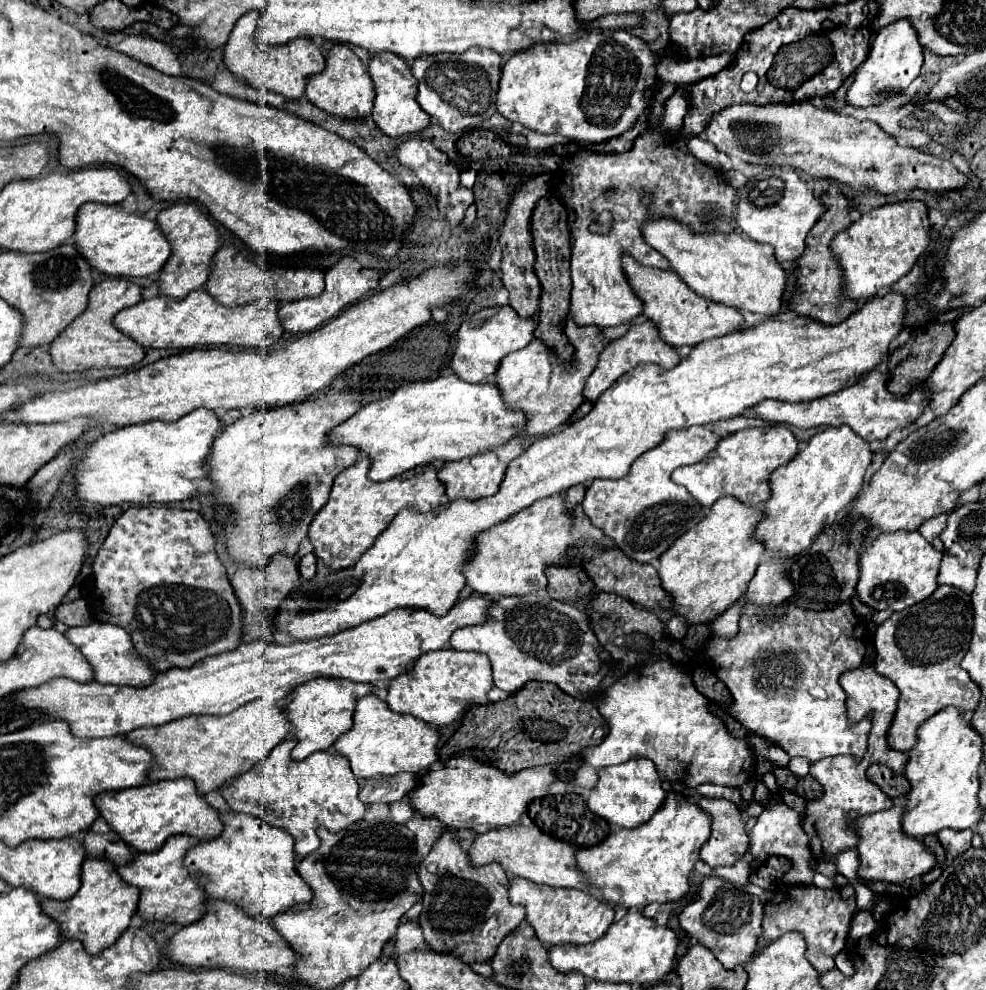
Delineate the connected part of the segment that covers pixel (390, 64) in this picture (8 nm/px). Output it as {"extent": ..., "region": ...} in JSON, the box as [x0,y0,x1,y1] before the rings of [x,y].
{"extent":[368,52,430,138],"region":[[[382,52],[370,60],[368,72],[370,72],[370,76],[374,80],[374,88],[376,88],[376,102],[374,102],[372,120],[386,136],[390,136],[390,138],[414,136],[414,134],[420,134],[424,128],[428,128],[430,116],[416,102],[416,92],[418,92],[416,78],[412,76],[410,68],[402,62],[402,58],[388,54],[388,52]]]}

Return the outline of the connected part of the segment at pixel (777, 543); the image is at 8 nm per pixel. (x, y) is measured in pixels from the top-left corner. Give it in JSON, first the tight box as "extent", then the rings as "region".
{"extent":[754,426,872,558],"region":[[[848,426],[828,428],[812,436],[808,446],[798,452],[794,460],[772,472],[768,480],[772,494],[762,506],[764,518],[754,530],[754,540],[762,542],[772,558],[792,558],[808,550],[812,540],[826,526],[834,524],[836,516],[856,498],[870,462],[872,452],[868,442],[856,436]]]}

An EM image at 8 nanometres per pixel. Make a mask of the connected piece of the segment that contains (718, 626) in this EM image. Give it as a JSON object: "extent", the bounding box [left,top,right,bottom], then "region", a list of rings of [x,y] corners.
{"extent":[710,606,740,638],"region":[[[730,606],[722,616],[718,616],[712,624],[710,624],[710,632],[714,634],[722,634],[724,638],[730,638],[732,634],[736,636],[738,632],[738,614],[740,608],[738,606]]]}

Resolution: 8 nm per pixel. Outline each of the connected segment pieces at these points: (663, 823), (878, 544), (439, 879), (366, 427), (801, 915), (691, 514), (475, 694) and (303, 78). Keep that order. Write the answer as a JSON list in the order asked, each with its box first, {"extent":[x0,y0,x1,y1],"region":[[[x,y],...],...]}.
[{"extent":[576,792,710,908],"region":[[[674,792],[668,794],[662,808],[642,826],[632,830],[616,830],[614,834],[606,836],[602,842],[590,848],[576,850],[576,866],[586,878],[586,884],[592,892],[596,892],[598,900],[610,906],[624,906],[624,908],[644,908],[650,902],[674,902],[680,900],[688,892],[688,874],[698,860],[698,850],[710,836],[710,816],[704,814],[698,806],[690,804],[688,800],[674,798]]]},{"extent":[856,532,942,610],"region":[[[894,532],[892,536],[876,536],[876,540],[860,556],[860,580],[856,596],[872,610],[904,610],[926,600],[936,590],[936,578],[942,552],[926,542],[918,532]]]},{"extent":[418,832,526,964],"region":[[[444,832],[430,854],[420,862],[418,878],[424,888],[420,926],[426,944],[434,952],[458,956],[466,964],[490,962],[504,936],[516,930],[526,916],[522,906],[510,904],[510,880],[500,864],[472,868],[466,850],[462,850],[450,832]]]},{"extent":[328,374,526,482],"region":[[[452,374],[448,378],[410,382],[406,386],[396,388],[388,398],[362,406],[344,424],[336,426],[334,432],[330,432],[328,442],[354,446],[358,448],[358,452],[364,452],[372,460],[368,478],[372,478],[372,482],[384,482],[416,466],[452,462],[452,460],[462,460],[462,458],[488,452],[492,446],[506,444],[510,438],[514,438],[524,428],[524,424],[526,424],[526,416],[522,412],[506,408],[500,390],[494,384],[490,382],[468,384]]]},{"extent":[754,886,856,974],"region":[[[784,886],[764,906],[762,934],[760,934],[754,956],[760,954],[760,950],[764,946],[768,946],[770,942],[774,942],[778,936],[796,930],[806,940],[806,958],[808,958],[808,962],[820,974],[824,974],[824,972],[834,968],[834,956],[846,946],[846,938],[848,938],[848,930],[850,930],[850,922],[852,922],[854,912],[856,912],[854,898],[842,900],[840,894],[834,888],[822,890],[818,886],[812,886],[812,888],[810,886],[808,888]]]},{"extent":[582,426,718,564],"region":[[[690,426],[668,432],[656,448],[634,460],[628,476],[618,480],[598,478],[592,482],[582,502],[584,514],[596,528],[606,532],[606,536],[610,536],[628,558],[654,564],[676,538],[704,518],[702,506],[688,492],[684,492],[684,488],[674,484],[670,474],[680,466],[704,460],[716,444],[718,436],[710,426]]]},{"extent":[386,648,492,728],"region":[[[448,648],[422,654],[410,672],[394,678],[388,684],[386,702],[398,714],[414,716],[436,728],[442,728],[452,722],[460,722],[472,704],[486,704],[486,694],[492,686],[492,668],[488,656],[480,652],[456,652]]]},{"extent":[224,10,326,98],"region":[[[252,10],[244,14],[236,26],[230,32],[230,38],[224,46],[224,64],[234,74],[248,82],[248,86],[254,86],[258,90],[270,90],[276,94],[282,94],[286,98],[300,98],[304,96],[306,82],[312,74],[320,74],[326,68],[324,54],[310,38],[298,38],[282,46],[258,46],[254,32],[256,22],[260,18],[260,12]]]}]

